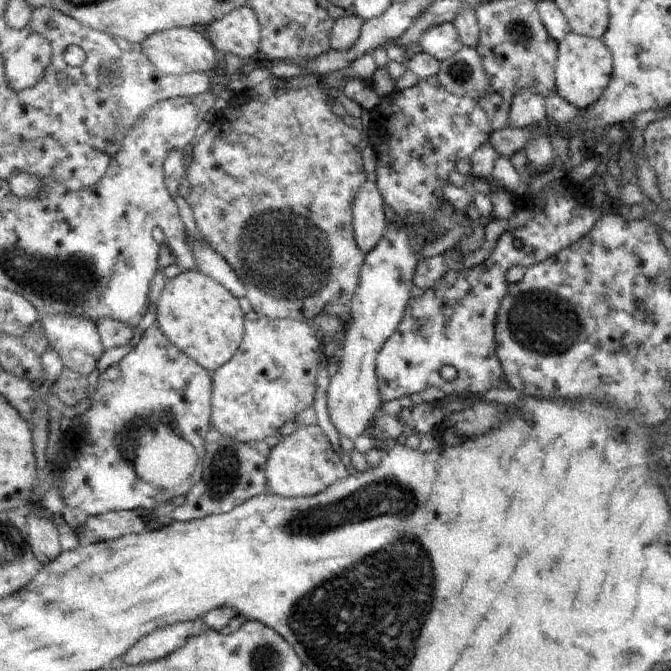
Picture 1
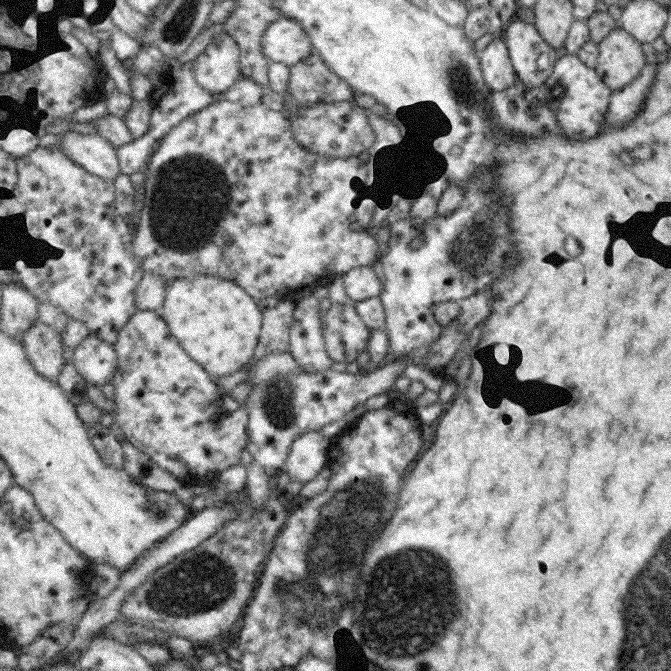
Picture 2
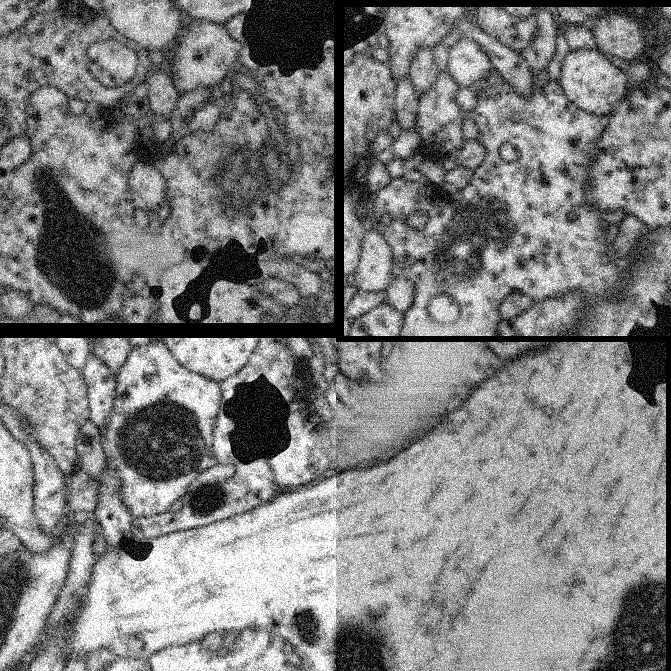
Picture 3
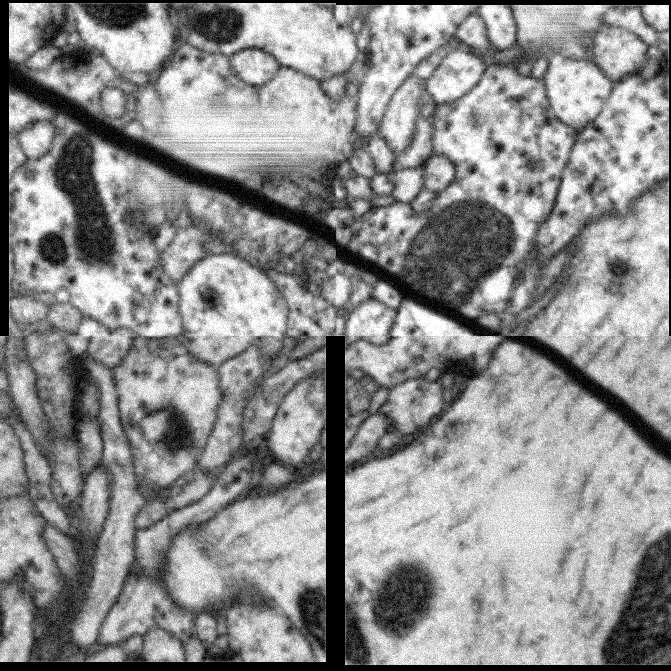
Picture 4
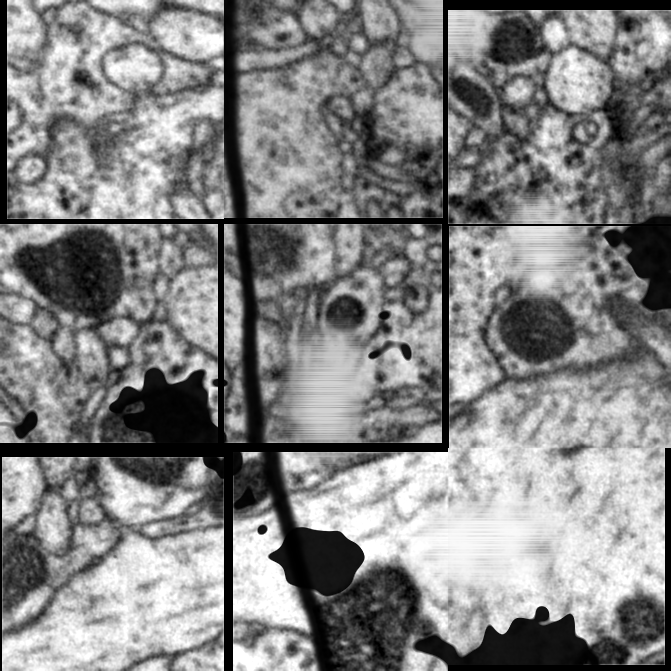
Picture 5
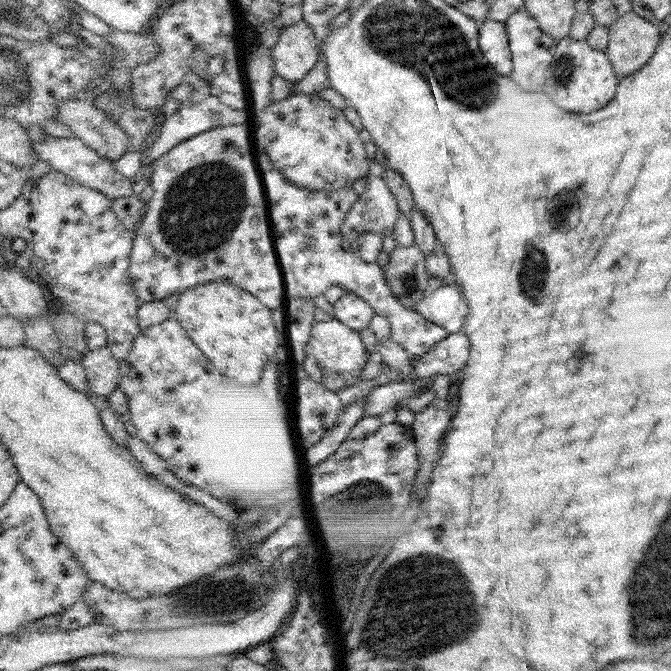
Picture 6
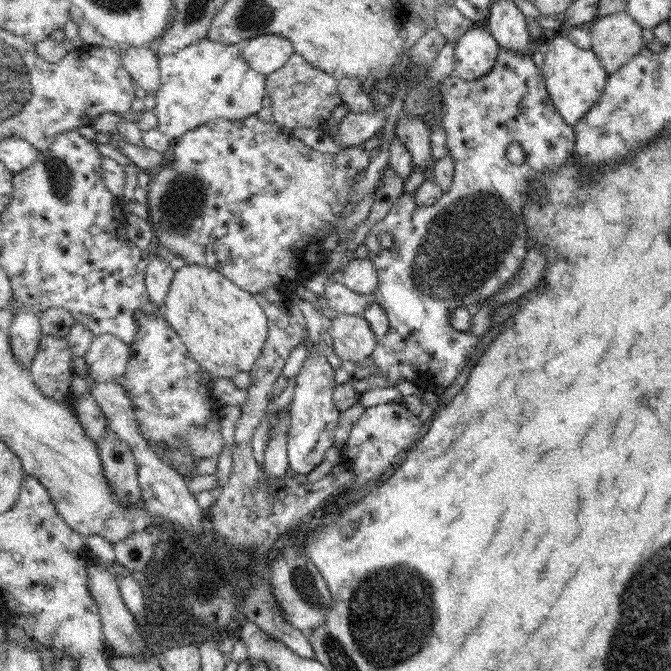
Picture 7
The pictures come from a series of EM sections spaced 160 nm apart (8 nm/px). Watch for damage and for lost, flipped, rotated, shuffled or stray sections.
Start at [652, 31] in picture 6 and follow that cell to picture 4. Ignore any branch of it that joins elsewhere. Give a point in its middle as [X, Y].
[619, 52]

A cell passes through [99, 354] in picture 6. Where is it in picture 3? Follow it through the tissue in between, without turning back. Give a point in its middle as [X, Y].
[114, 349]

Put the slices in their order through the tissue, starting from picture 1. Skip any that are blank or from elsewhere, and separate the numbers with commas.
1, 5, 3, 4, 7, 2, 6

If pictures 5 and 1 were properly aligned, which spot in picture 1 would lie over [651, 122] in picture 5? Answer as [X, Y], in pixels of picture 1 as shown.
[656, 112]

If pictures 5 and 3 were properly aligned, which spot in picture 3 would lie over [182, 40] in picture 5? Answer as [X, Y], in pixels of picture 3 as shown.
[153, 35]

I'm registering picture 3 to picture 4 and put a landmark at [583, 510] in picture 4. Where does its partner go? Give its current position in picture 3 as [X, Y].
[556, 541]

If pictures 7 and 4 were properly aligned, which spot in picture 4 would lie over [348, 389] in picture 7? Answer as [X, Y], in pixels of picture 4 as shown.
[369, 373]

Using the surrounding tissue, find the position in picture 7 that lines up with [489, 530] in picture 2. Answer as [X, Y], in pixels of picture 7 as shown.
[487, 529]

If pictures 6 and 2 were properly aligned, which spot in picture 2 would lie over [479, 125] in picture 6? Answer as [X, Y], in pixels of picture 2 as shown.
[493, 136]

